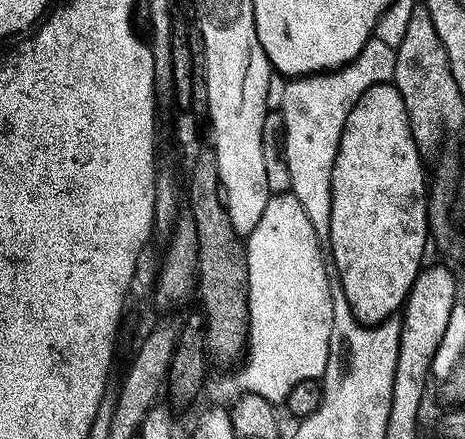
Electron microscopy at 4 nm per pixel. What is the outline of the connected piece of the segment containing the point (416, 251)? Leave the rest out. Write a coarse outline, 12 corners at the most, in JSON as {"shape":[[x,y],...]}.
{"shape":[[398,88],[362,92],[330,171],[330,262],[366,326],[430,246]]}

